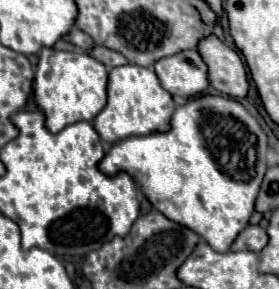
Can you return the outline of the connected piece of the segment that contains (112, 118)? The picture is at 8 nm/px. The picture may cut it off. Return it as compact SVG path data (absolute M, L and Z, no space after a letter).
M120 65L108 73L108 103L94 117L92 125L102 141L116 143L130 135L146 135L152 131L168 129L168 119L174 111L174 101L168 91L160 87L160 81L150 67Z

